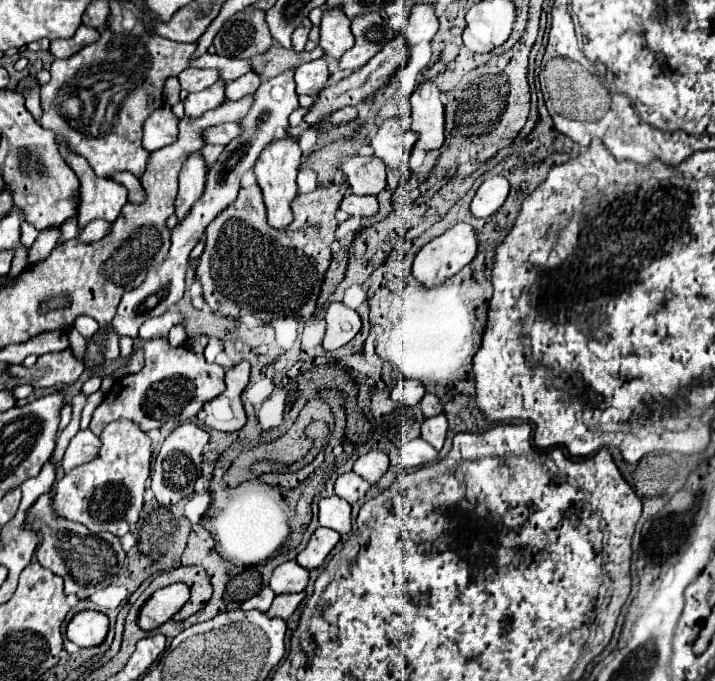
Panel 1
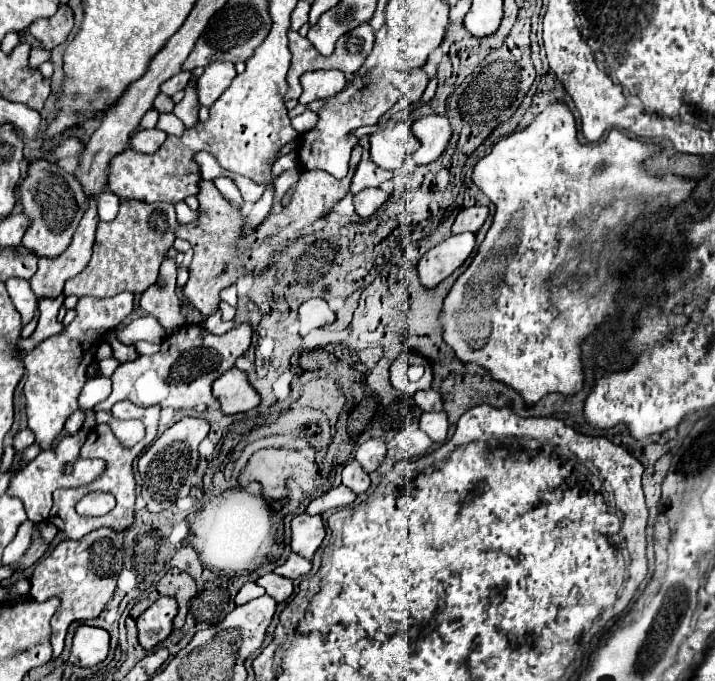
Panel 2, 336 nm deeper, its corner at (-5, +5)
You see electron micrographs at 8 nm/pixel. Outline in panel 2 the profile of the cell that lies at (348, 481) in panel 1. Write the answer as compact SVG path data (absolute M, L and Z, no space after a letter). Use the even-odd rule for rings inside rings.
M351 461L343 467L343 485L361 495L369 489L369 475L365 469L361 469L361 465L357 465L357 461Z

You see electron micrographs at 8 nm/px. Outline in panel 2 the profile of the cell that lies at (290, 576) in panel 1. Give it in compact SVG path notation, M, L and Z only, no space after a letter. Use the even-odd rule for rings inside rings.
M291 553L287 557L287 561L279 567L275 567L275 573L281 577L289 577L289 579L297 579L297 577L305 577L311 571L311 561L307 561L301 555Z

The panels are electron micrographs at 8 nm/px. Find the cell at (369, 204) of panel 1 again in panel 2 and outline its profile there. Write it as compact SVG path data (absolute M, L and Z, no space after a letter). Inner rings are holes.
M363 189L355 195L355 211L359 217L371 217L387 199L389 193L383 189Z

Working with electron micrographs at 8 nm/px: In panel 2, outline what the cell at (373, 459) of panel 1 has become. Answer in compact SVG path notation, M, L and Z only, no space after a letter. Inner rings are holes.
M369 439L363 445L359 445L359 449L355 453L355 459L361 463L361 467L367 473L373 473L381 465L381 461L385 459L385 453L387 453L385 441L381 441L381 439Z

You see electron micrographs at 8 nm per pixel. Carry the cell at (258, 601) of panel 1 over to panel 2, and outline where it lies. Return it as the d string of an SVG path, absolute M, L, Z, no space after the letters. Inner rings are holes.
M245 583L241 589L239 589L239 593L235 595L235 605L245 605L245 603L249 603L249 601L253 601L253 599L257 599L257 597L261 597L261 595L265 595L265 589L261 589L257 583Z

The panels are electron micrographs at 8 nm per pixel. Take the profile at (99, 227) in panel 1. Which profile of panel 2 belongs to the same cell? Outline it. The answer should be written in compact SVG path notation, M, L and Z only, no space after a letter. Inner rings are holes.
M109 191L101 193L97 199L97 213L101 221L113 221L119 213L119 199Z

